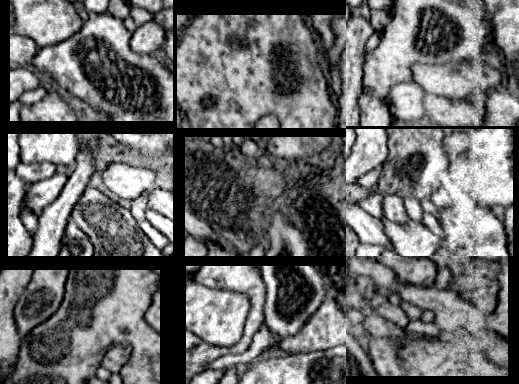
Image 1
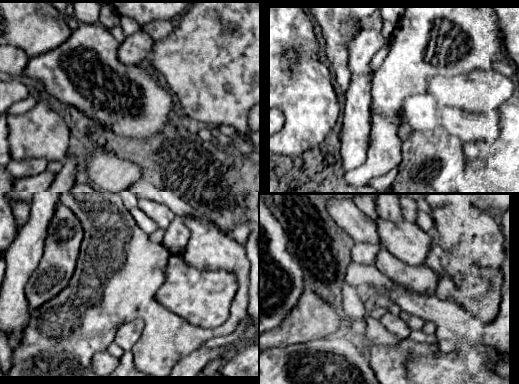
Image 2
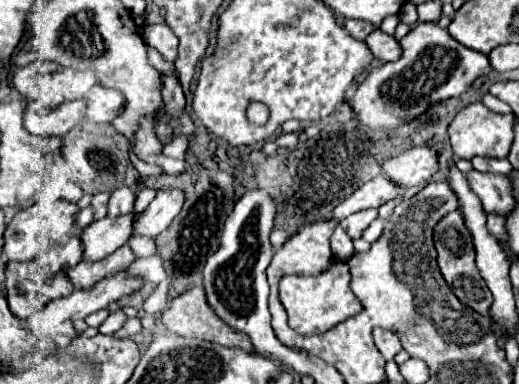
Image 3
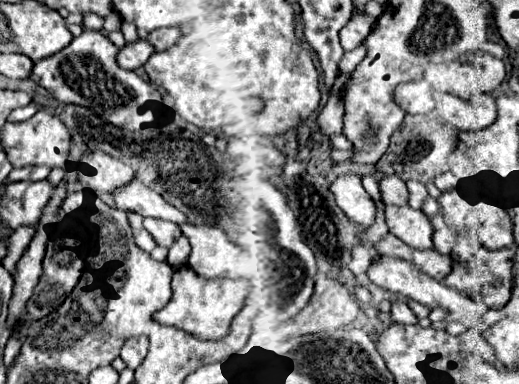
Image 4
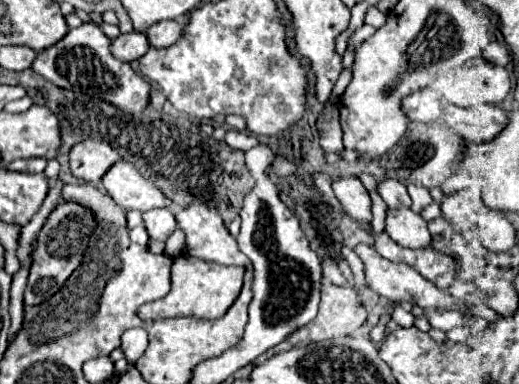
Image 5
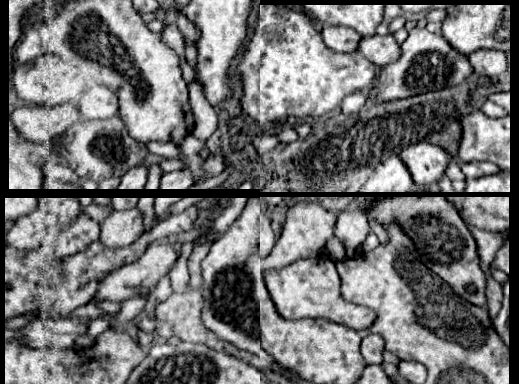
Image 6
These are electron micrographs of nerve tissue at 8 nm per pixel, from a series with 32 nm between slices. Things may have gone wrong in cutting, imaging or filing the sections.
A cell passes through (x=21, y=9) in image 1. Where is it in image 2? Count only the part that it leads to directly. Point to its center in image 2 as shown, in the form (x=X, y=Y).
(x=23, y=20)

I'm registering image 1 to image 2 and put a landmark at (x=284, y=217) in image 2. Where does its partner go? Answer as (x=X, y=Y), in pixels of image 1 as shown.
(x=307, y=224)

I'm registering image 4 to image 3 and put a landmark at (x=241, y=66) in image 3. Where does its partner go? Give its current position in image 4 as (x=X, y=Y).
(x=275, y=58)

